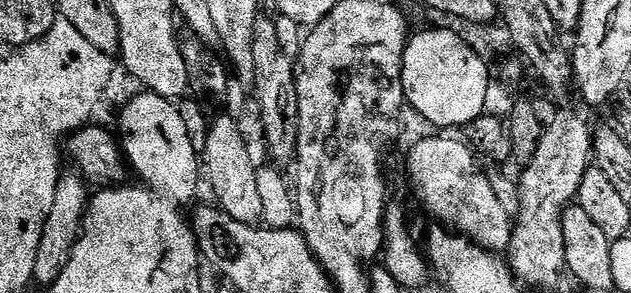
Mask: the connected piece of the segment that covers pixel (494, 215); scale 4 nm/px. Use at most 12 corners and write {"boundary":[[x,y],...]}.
{"boundary":[[426,138],[406,170],[443,227],[506,252],[514,222],[465,141]]}

